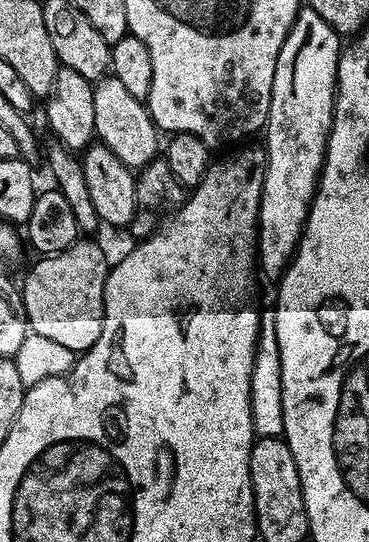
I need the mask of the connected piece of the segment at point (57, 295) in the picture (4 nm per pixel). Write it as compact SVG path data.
M82 238L77 244L71 246L68 250L64 250L55 256L43 256L35 259L35 264L31 266L30 273L26 276L26 281L21 281L20 287L22 289L22 301L26 307L26 322L29 331L42 335L56 346L64 346L68 350L72 350L75 354L87 352L91 346L96 342L96 338L100 338L100 330L102 329L102 319L104 318L104 286L106 285L106 273L108 271L108 263L106 264L106 252L98 244L93 244L93 239Z

